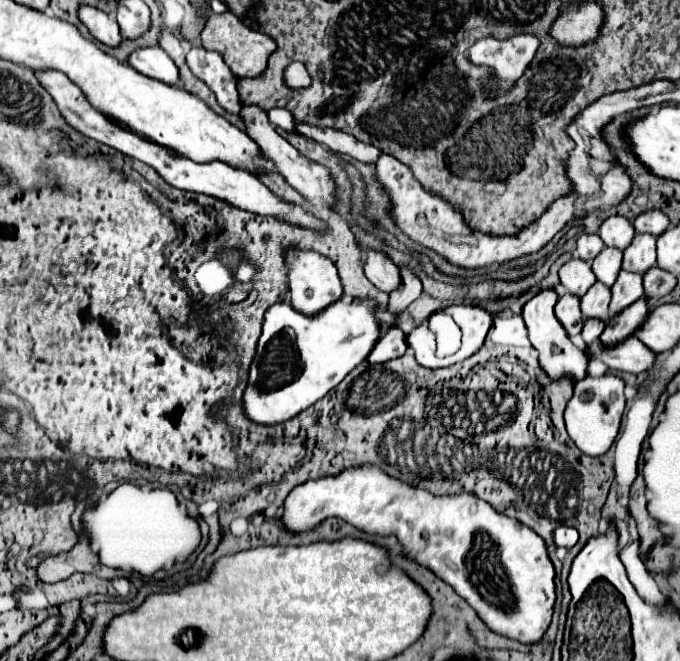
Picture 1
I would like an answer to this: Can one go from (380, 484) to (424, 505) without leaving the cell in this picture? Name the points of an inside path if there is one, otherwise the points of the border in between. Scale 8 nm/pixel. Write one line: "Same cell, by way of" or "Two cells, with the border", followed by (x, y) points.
Same cell, by way of (402, 497)

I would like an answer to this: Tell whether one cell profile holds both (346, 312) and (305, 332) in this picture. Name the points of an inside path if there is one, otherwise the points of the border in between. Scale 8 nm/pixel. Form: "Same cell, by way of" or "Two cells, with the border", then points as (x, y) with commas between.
Same cell, by way of (325, 331)

